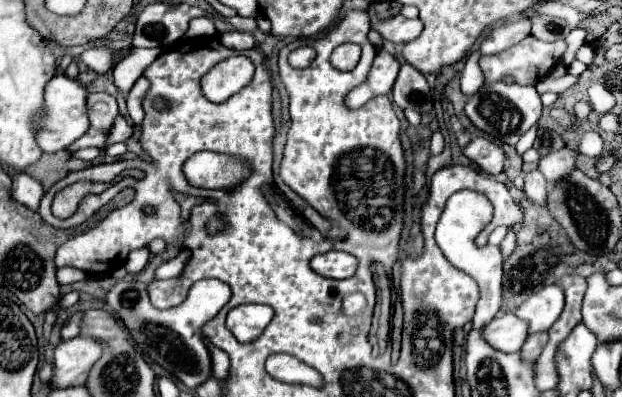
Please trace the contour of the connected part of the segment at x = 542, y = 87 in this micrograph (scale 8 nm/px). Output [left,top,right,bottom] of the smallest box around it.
[535,74,578,95]

